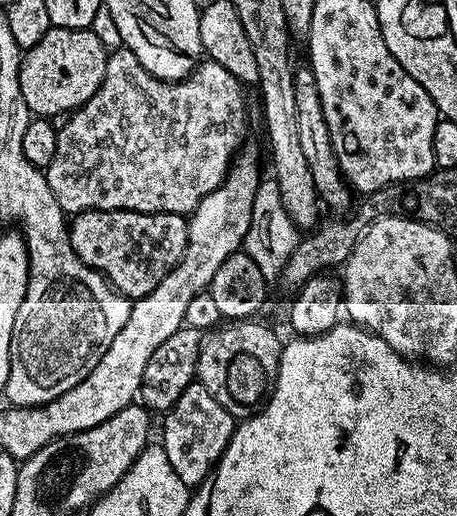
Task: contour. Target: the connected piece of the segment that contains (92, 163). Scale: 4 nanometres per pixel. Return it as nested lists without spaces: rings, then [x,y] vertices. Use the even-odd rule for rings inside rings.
[[[120,47],[110,50],[105,63],[105,79],[101,79],[101,87],[97,87],[94,95],[64,120],[68,120],[64,125],[58,126],[57,152],[53,155],[53,163],[49,163],[49,167],[45,170],[49,191],[53,191],[53,199],[57,199],[57,203],[67,215],[84,213],[90,209],[128,209],[138,213],[191,214],[201,203],[201,199],[205,199],[205,195],[217,191],[217,187],[227,177],[227,170],[231,168],[235,154],[244,144],[243,136],[247,133],[247,97],[243,94],[243,89],[245,89],[244,82],[229,75],[229,71],[221,67],[221,63],[210,59],[200,60],[194,71],[183,81],[162,81],[149,75],[149,71],[145,71],[145,67],[139,65],[137,55],[133,55],[131,49]]]

